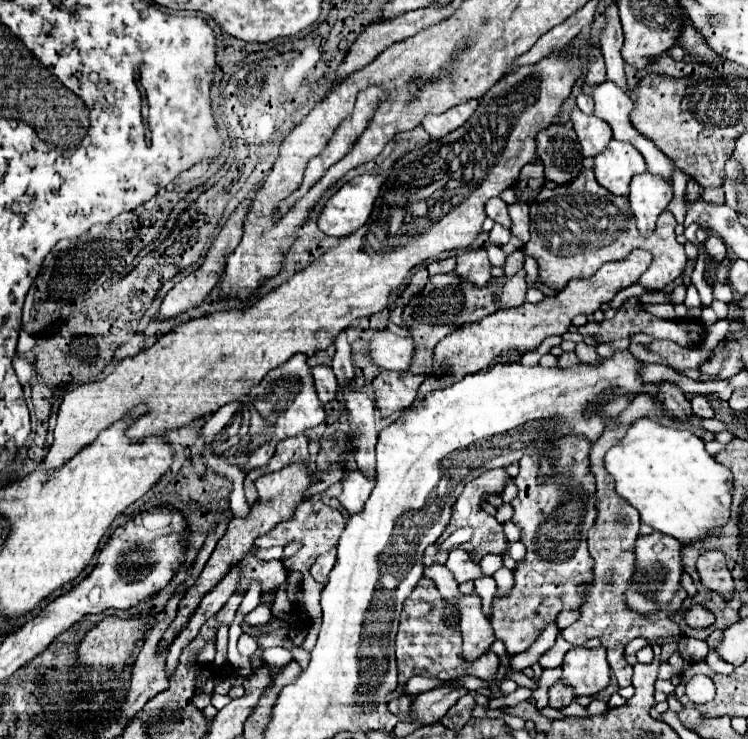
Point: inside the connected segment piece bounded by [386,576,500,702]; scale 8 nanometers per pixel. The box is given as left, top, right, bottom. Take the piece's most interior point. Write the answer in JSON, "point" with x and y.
{"point":[426,645]}

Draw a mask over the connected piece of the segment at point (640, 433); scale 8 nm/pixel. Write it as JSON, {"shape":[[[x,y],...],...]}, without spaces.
{"shape":[[[640,418],[630,426],[622,442],[606,452],[606,470],[616,480],[616,492],[640,512],[644,524],[652,526],[656,532],[676,538],[684,546],[702,542],[710,530],[726,524],[730,518],[732,472],[718,464],[714,456],[706,452],[702,438],[690,430],[678,430],[650,418]]]}

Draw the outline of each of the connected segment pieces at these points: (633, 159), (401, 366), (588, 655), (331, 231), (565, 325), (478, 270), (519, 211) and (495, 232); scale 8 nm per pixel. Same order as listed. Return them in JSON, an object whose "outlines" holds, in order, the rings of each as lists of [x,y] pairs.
{"outlines":[[[[612,140],[608,148],[594,158],[594,162],[594,174],[598,184],[614,196],[628,196],[632,176],[646,172],[646,162],[632,148],[632,144],[618,140]]],[[[380,330],[374,332],[370,340],[370,354],[378,366],[406,372],[414,358],[414,342],[410,338],[400,338],[390,330]]],[[[574,646],[562,664],[562,678],[566,686],[574,688],[574,696],[594,696],[610,684],[610,666],[606,660],[606,650]]],[[[376,172],[356,176],[342,186],[322,208],[318,228],[326,236],[350,236],[366,224],[384,178]]],[[[634,250],[622,262],[606,262],[592,278],[570,280],[570,284],[564,290],[560,290],[558,296],[546,296],[538,304],[524,302],[518,308],[498,310],[498,312],[494,312],[478,322],[462,324],[452,334],[448,334],[434,350],[434,366],[438,368],[442,362],[446,362],[448,368],[454,372],[450,372],[448,376],[442,376],[442,378],[428,376],[422,382],[422,386],[418,388],[420,398],[424,394],[430,394],[438,388],[446,388],[446,386],[462,380],[462,376],[466,376],[466,374],[474,374],[474,372],[484,370],[494,358],[498,358],[500,354],[504,354],[508,350],[520,350],[520,352],[536,350],[546,336],[562,336],[564,332],[568,332],[574,316],[594,314],[602,304],[610,302],[620,290],[636,284],[640,280],[640,276],[648,270],[650,260],[652,260],[650,252]]],[[[484,248],[458,252],[458,266],[454,270],[456,276],[464,276],[464,264],[466,264],[466,278],[474,280],[474,286],[482,288],[482,286],[492,282],[492,274],[490,274],[492,264],[490,264],[488,254],[486,254]]],[[[516,202],[510,206],[510,218],[512,218],[512,234],[520,238],[522,242],[530,240],[530,216],[528,216],[528,204]]],[[[494,224],[492,232],[490,232],[490,244],[492,244],[492,246],[504,246],[504,244],[508,244],[510,236],[512,236],[510,230],[502,228],[500,224]]]]}

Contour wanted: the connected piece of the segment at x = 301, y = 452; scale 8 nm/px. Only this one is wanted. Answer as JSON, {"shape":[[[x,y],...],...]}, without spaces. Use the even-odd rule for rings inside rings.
{"shape":[[[294,436],[294,438],[282,440],[276,448],[276,454],[268,462],[268,470],[270,472],[280,470],[292,462],[308,464],[308,440],[306,440],[306,436]]]}

